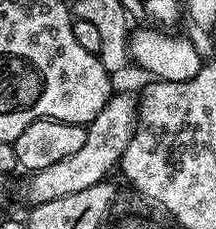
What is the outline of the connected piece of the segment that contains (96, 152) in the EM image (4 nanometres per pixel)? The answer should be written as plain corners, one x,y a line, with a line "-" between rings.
122,92
111,95
104,110
96,114
96,118
86,128
84,146
76,150
76,154
68,154
61,162
53,166
44,166
44,170
33,173
29,177
30,185
26,188
26,196
31,205
52,202
56,198
68,198
68,194
76,194
80,190
88,190
88,186
96,186
107,179
110,171
119,167
122,154
134,133
134,125
138,119
138,101
132,95

